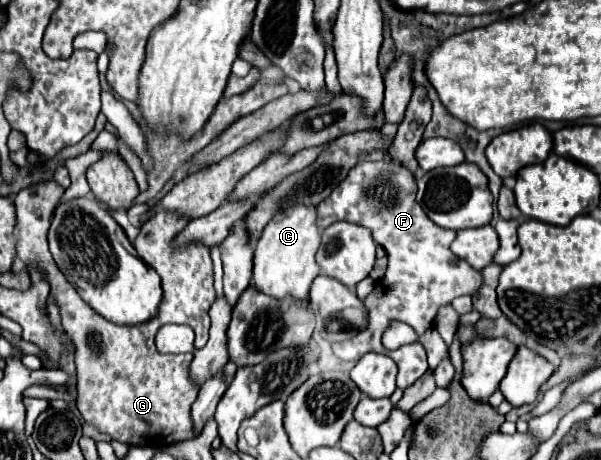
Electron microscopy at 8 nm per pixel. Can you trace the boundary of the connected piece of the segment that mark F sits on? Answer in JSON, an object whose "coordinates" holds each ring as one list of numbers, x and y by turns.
{"coordinates":[[362,160,356,164,356,168,352,168,352,172,348,172,348,176,332,190,332,196,322,200,318,206,318,224,322,230,338,220,370,228,376,244,388,252,388,270,374,286,374,292,370,292,370,296,364,300,368,310,368,326,346,342,334,342,332,350,338,358,350,362,358,362,368,352,392,358,398,366,396,386,408,388,428,370,426,350,420,342,406,344,398,350,386,350,380,342,382,332,388,328,390,320,396,318,412,326,414,332,422,336,432,326,442,304,448,304,464,294,472,296,480,290,482,274,452,254,450,244,456,238,456,232,436,226,424,214,416,202,414,174,396,160]]}

